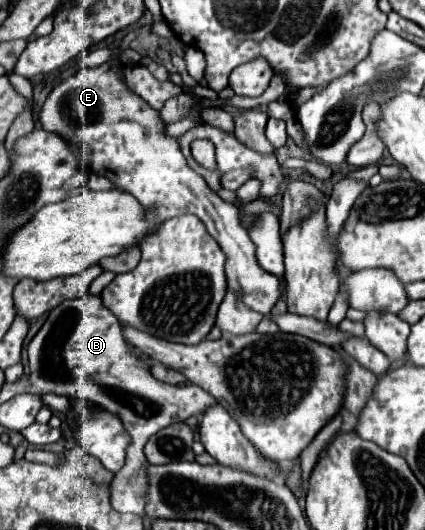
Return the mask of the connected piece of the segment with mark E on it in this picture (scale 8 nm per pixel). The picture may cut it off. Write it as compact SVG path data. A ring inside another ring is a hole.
M112 61L94 69L80 69L76 75L56 85L40 111L42 129L60 133L66 141L90 145L92 171L132 193L142 203L148 223L156 225L184 213L200 217L208 233L226 253L228 287L238 293L252 311L262 315L270 313L274 303L280 299L280 283L278 277L256 267L254 243L248 237L248 231L240 227L238 209L212 193L204 179L188 167L176 139L164 135L160 113L152 111L144 101L136 99L136 95L120 91L116 71L120 71L120 63Z

